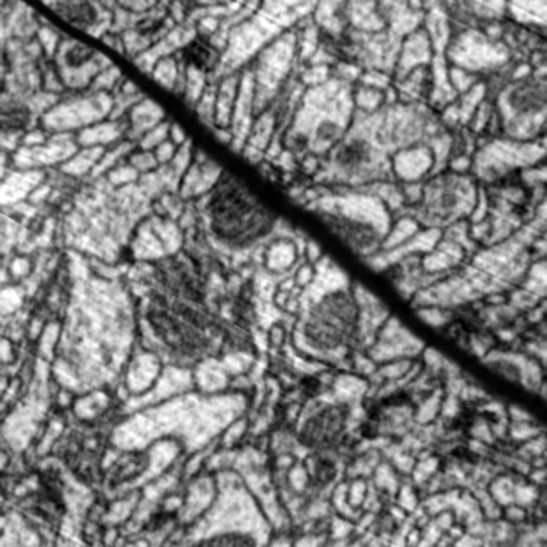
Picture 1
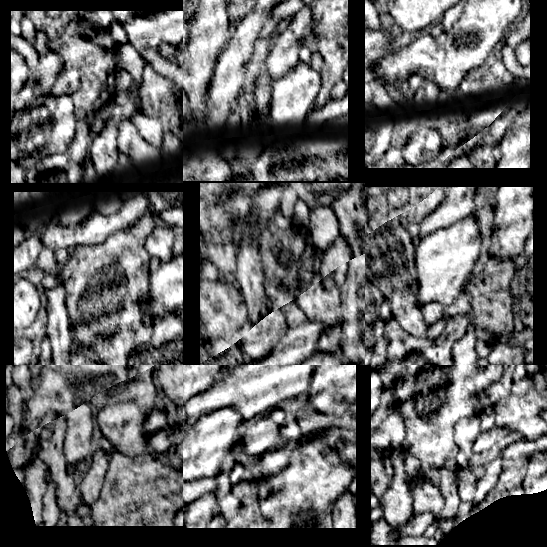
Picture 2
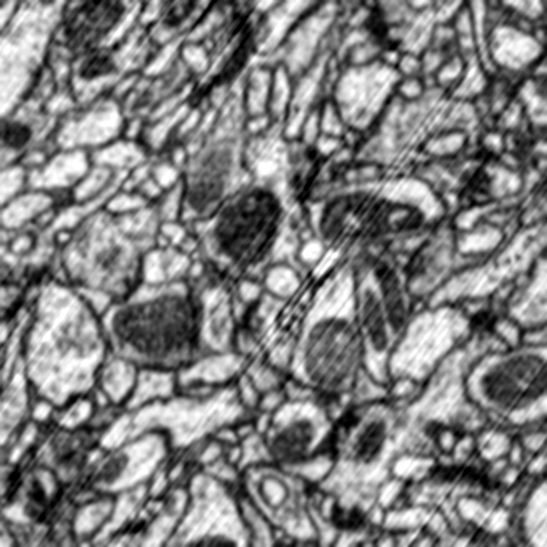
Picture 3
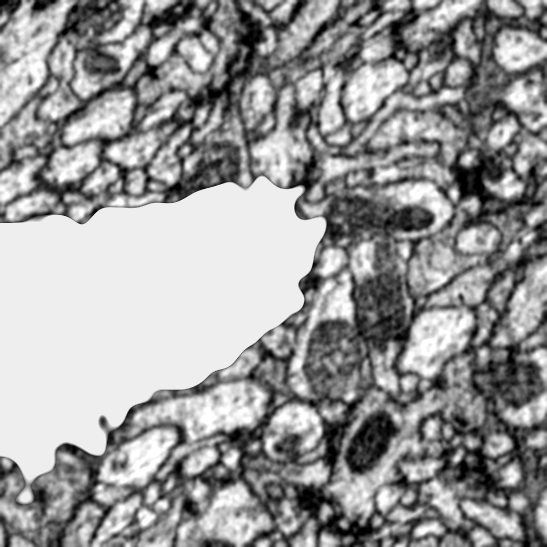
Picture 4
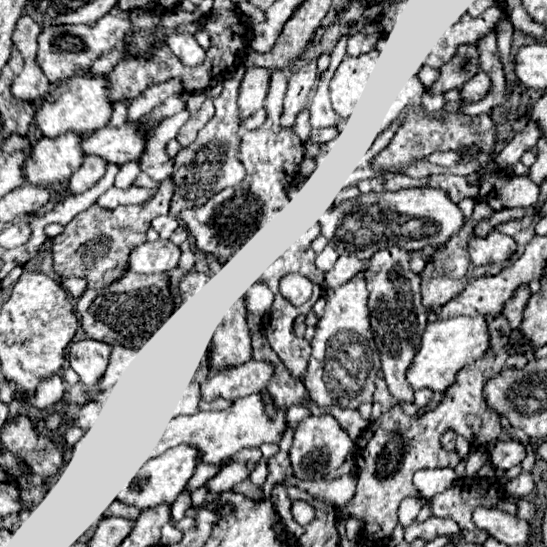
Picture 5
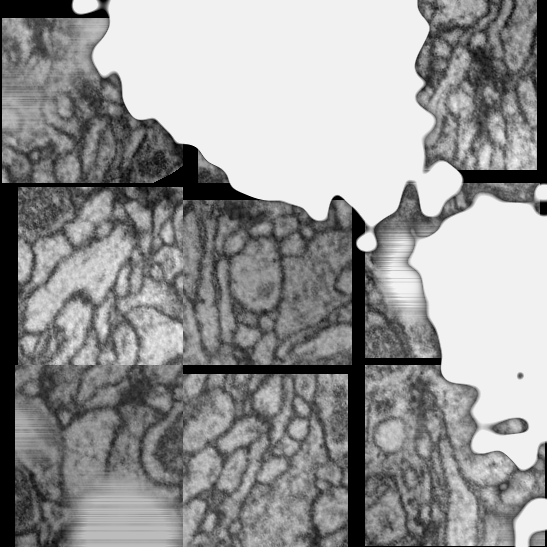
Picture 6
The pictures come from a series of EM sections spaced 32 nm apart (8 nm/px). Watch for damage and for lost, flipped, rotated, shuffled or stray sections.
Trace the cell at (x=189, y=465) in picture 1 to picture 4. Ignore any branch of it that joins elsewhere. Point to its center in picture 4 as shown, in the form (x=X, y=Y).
(x=152, y=494)

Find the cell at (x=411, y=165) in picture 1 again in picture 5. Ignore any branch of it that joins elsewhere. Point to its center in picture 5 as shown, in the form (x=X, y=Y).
(x=449, y=159)

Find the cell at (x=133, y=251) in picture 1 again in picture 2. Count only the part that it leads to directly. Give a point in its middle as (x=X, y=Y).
(x=172, y=285)

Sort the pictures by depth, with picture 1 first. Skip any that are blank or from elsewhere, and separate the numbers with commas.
1, 6, 3, 5, 4, 2

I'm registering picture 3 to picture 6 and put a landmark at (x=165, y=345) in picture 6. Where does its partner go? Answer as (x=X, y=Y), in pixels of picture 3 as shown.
(x=210, y=521)

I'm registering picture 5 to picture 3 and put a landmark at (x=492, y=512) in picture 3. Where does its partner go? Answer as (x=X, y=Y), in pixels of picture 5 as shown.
(x=505, y=521)

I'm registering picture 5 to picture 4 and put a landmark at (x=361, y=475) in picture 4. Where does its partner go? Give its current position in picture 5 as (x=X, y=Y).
(x=384, y=491)

